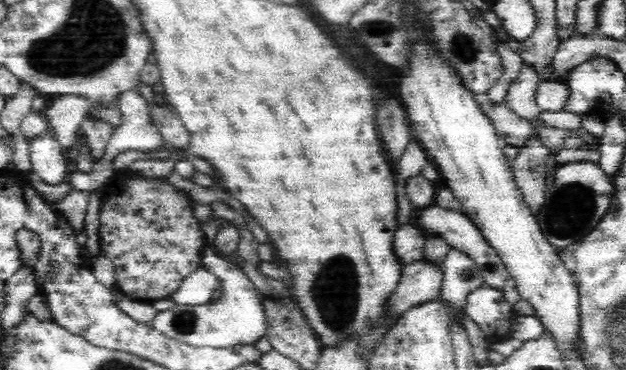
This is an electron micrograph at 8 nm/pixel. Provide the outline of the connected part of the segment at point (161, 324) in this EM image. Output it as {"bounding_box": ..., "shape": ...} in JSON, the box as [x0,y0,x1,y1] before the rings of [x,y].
{"bounding_box":[151,247,267,348],"shape":[[[209,247],[202,251],[201,267],[214,273],[218,280],[220,280],[220,299],[218,301],[210,301],[202,305],[178,305],[176,304],[172,309],[165,311],[157,311],[151,325],[160,333],[178,340],[183,344],[188,344],[194,347],[211,347],[211,348],[228,348],[240,347],[240,345],[250,344],[258,341],[262,335],[267,335],[266,316],[264,309],[262,309],[262,296],[259,291],[256,291],[254,283],[233,263],[226,261],[220,257],[218,253],[214,252]]]}

